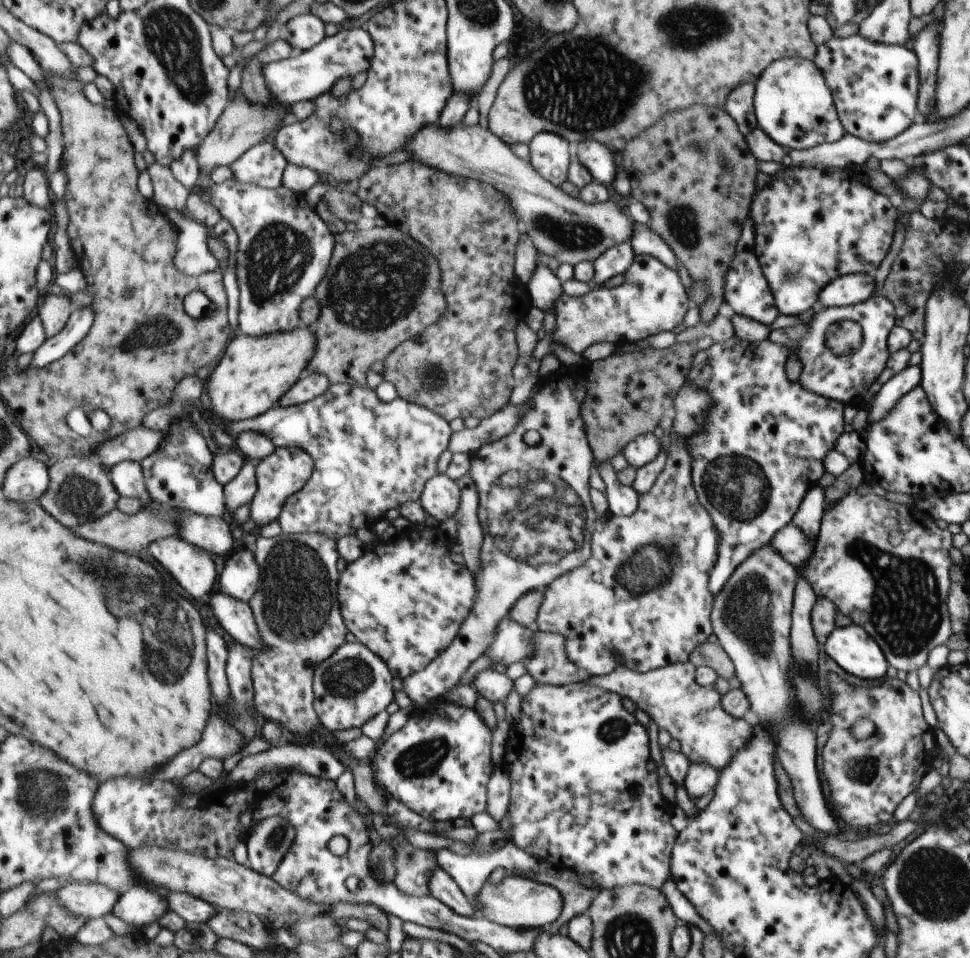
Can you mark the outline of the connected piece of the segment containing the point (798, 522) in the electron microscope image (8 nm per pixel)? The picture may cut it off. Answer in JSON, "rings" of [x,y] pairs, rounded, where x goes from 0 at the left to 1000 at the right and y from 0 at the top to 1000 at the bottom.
{"rings":[[[841,507],[831,514],[823,533],[820,534],[815,545],[830,558],[834,565],[842,562],[845,550],[845,541],[852,531],[849,514]]]}

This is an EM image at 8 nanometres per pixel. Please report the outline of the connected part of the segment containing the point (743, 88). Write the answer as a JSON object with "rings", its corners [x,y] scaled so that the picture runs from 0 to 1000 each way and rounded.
{"rings":[[[765,87],[749,100],[746,116],[758,126],[766,142],[781,132],[777,120],[777,88]]]}

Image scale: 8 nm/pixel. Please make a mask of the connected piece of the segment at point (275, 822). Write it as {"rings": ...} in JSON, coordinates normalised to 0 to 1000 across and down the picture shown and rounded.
{"rings":[[[278,852],[264,860],[255,875],[258,905],[281,915],[299,889],[305,873],[306,865],[292,852]]]}

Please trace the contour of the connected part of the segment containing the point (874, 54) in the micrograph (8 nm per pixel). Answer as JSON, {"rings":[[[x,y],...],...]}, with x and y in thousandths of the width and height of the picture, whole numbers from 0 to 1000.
{"rings":[[[882,35],[874,40],[862,40],[858,38],[851,46],[842,49],[839,58],[840,67],[844,67],[844,71],[848,71],[848,79],[853,79],[853,88],[857,88],[857,92],[861,92],[861,104],[865,104],[865,125],[869,125],[869,134],[873,134],[873,141],[884,143],[885,145],[896,147],[897,149],[907,149],[919,146],[922,142],[929,140],[934,134],[937,134],[943,121],[943,111],[946,111],[946,59],[940,52],[927,47],[913,47],[910,45],[902,45],[895,43],[890,38]]]}

